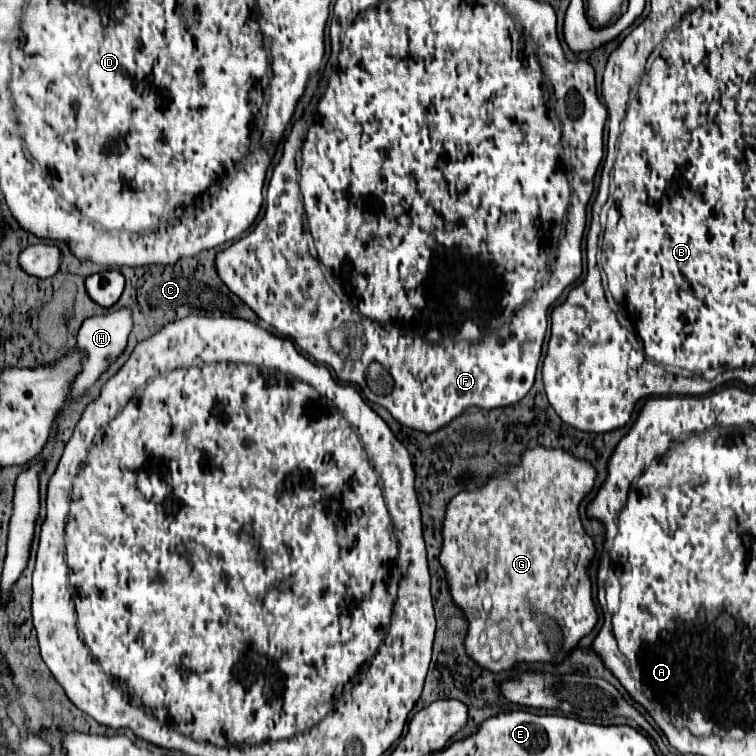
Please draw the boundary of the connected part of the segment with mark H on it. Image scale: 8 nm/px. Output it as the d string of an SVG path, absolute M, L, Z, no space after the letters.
M127 308L115 312L115 314L103 314L103 316L93 316L93 318L87 318L81 328L79 328L79 334L77 334L77 348L83 350L87 356L81 360L81 372L75 376L73 380L73 386L71 386L71 392L73 392L73 398L85 394L85 390L99 378L101 372L107 370L109 366L109 360L117 360L121 356L121 352L125 350L127 346L127 336L131 332L131 312Z

